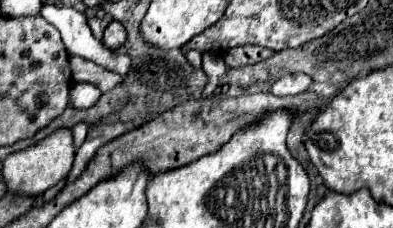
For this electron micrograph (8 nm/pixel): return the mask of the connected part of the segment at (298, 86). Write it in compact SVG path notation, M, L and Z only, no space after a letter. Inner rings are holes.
M296 72L296 74L290 74L290 76L284 76L284 78L276 80L274 86L272 86L272 94L292 96L292 94L300 94L300 92L310 90L312 84L314 84L312 76L308 76L304 72Z

